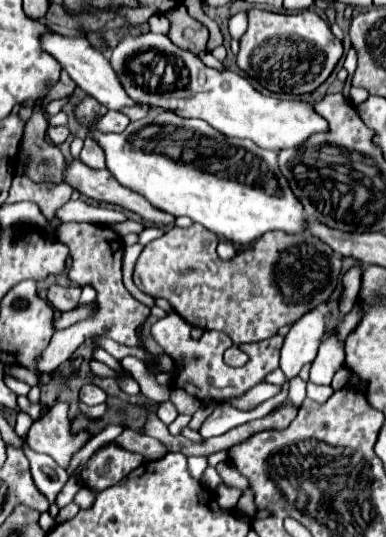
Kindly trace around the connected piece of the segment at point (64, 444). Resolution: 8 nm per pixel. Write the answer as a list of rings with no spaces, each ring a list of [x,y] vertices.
[[[58,402],[48,408],[42,418],[34,420],[26,434],[26,444],[36,452],[52,456],[62,468],[68,468],[72,456],[82,450],[90,438],[92,434],[88,430],[80,430],[78,434],[72,430],[68,404]]]

